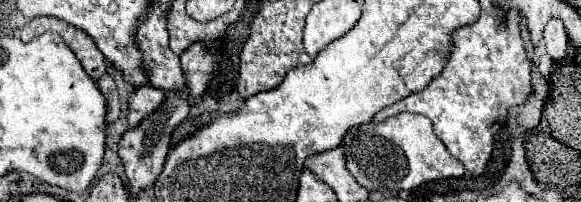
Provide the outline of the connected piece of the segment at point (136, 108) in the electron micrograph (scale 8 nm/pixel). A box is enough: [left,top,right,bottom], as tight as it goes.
[129,85,165,127]

